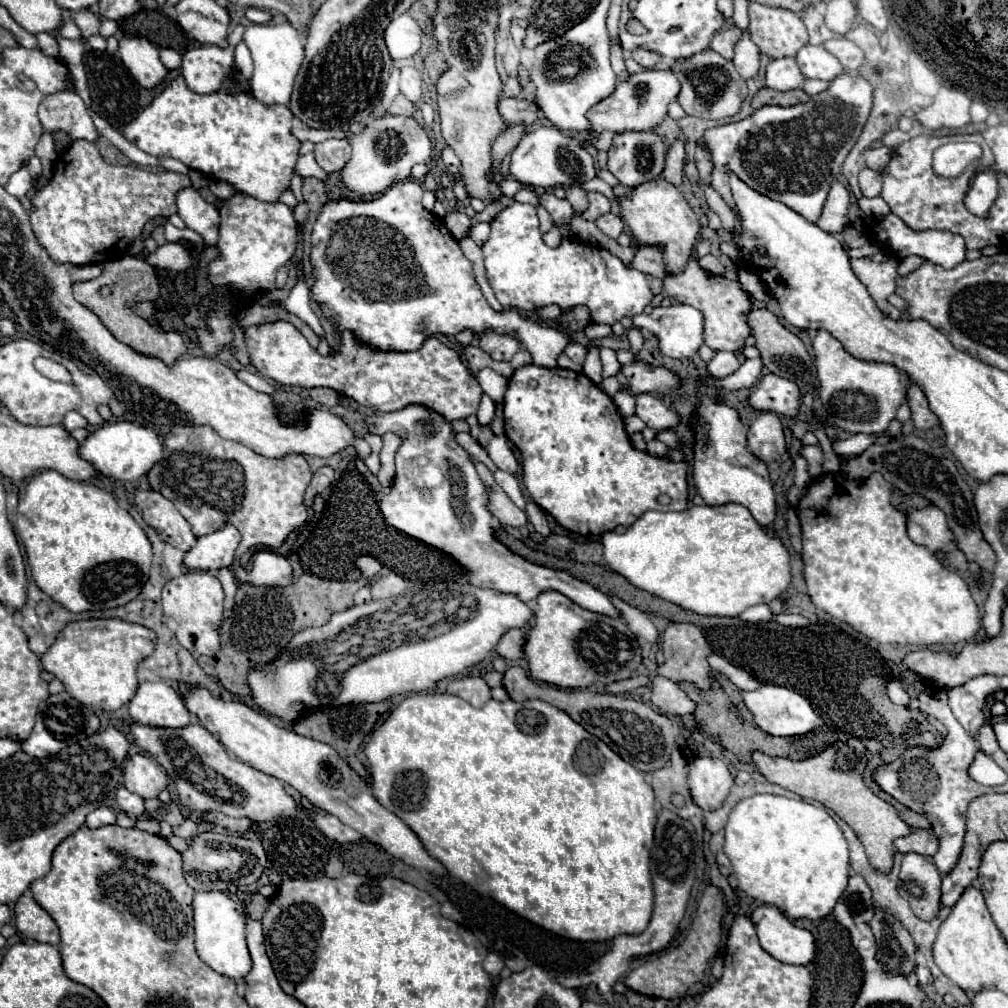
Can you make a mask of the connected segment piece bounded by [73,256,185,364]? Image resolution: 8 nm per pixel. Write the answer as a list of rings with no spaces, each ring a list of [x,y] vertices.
[[[123,256],[119,260],[107,262],[103,264],[101,276],[87,282],[73,282],[73,296],[89,310],[93,310],[117,340],[129,344],[131,348],[137,348],[137,352],[145,352],[145,356],[157,356],[165,360],[165,364],[173,364],[185,354],[185,342],[177,332],[165,332],[161,328],[155,328],[145,318],[133,312],[135,304],[153,302],[159,296],[157,272],[145,260]]]

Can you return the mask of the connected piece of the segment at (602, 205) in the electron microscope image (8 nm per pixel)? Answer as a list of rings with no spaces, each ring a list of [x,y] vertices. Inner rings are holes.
[[[589,192],[587,196],[589,196],[589,208],[587,208],[587,212],[581,214],[581,218],[585,218],[585,220],[595,220],[597,216],[601,216],[601,214],[605,214],[605,212],[611,210],[611,202],[609,202],[603,194]]]

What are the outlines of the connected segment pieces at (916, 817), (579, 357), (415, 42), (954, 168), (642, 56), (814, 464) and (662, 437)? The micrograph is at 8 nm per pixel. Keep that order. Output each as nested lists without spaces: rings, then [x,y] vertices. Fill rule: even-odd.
[[[905,810],[901,814],[901,820],[907,822],[911,828],[931,828],[931,822],[923,814],[917,814],[913,810]]]
[[[572,343],[565,349],[564,354],[566,354],[572,361],[583,364],[586,358],[586,349],[578,343]]]
[[[401,16],[385,30],[385,44],[393,60],[411,58],[421,48],[421,28],[411,16]]]
[[[949,142],[933,152],[933,172],[943,178],[957,178],[973,160],[979,160],[981,156],[983,150],[979,144]]]
[[[637,48],[637,50],[633,52],[633,60],[635,60],[637,64],[641,64],[645,70],[651,70],[651,68],[659,62],[659,56],[657,56],[655,52],[645,52],[643,48]]]
[[[803,446],[801,456],[809,462],[809,474],[811,474],[813,478],[817,478],[819,472],[823,472],[823,468],[821,468],[821,464],[823,464],[821,446]]]
[[[670,430],[661,431],[655,439],[665,443],[671,449],[678,448],[681,445],[680,438]]]

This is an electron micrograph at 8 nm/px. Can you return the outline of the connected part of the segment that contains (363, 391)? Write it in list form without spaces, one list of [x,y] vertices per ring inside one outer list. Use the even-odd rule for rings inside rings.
[[[281,320],[247,328],[245,342],[251,364],[261,376],[287,386],[327,386],[375,412],[393,412],[405,404],[425,404],[451,422],[477,414],[483,396],[479,382],[461,362],[459,352],[453,352],[439,338],[425,340],[417,352],[369,352],[365,344],[357,344],[349,332],[343,332],[339,336],[339,350],[321,356],[293,324]]]

